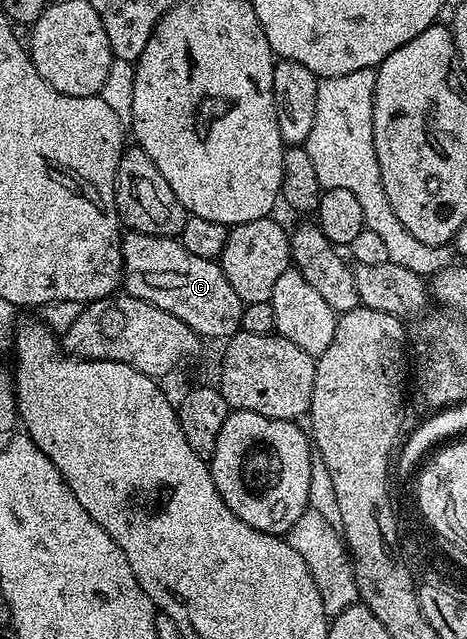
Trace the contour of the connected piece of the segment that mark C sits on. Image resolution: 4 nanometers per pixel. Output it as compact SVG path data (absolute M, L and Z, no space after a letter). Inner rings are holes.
M131 231L121 237L121 257L123 288L128 295L159 306L159 310L167 310L167 314L175 314L175 318L187 322L202 338L228 338L239 331L243 305L217 260L191 254L180 239Z

